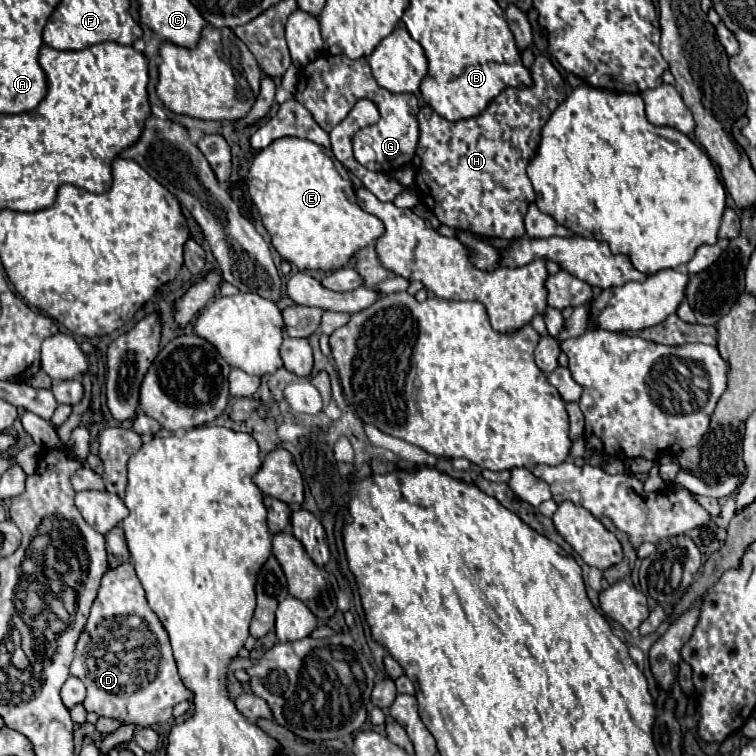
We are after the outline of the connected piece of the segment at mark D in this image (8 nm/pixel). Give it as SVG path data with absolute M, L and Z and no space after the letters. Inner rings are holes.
M130 563L108 569L102 577L88 625L76 643L70 673L88 689L84 699L86 711L142 727L168 721L172 717L172 709L180 701L192 699L192 691L178 675L168 633L148 607L144 589Z

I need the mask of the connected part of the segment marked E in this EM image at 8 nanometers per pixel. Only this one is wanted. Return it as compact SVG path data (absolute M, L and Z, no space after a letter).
M282 137L258 151L252 157L252 165L246 175L246 191L252 205L260 213L260 221L266 227L274 249L282 255L282 259L294 263L302 271L340 269L356 251L370 245L384 233L382 221L376 215L360 209L360 205L356 203L354 187L348 177L344 177L344 173L336 169L336 161L332 161L324 153L324 147L308 139Z

